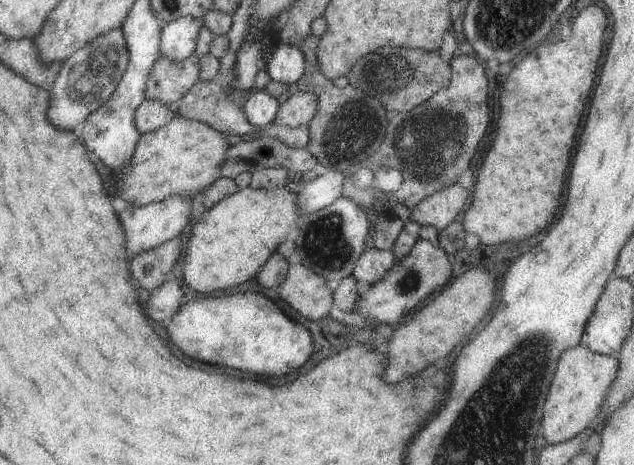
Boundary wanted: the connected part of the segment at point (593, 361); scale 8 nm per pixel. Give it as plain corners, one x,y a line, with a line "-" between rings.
580,343
576,347
566,349
564,353
560,353
548,393
546,393
542,421
538,427
538,437
546,445
564,443
594,423
594,417
604,399
604,393
616,373
616,363
618,361
614,355
606,357
606,355
594,353
586,347
582,347

